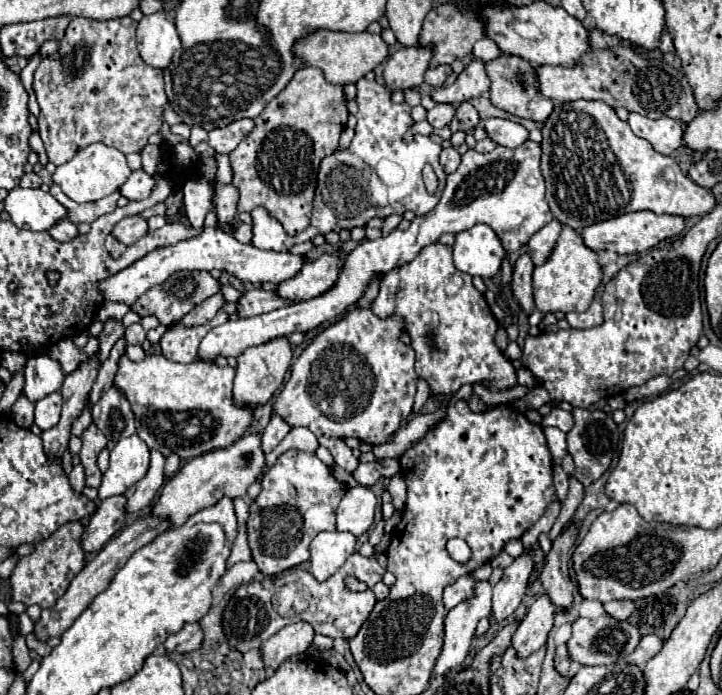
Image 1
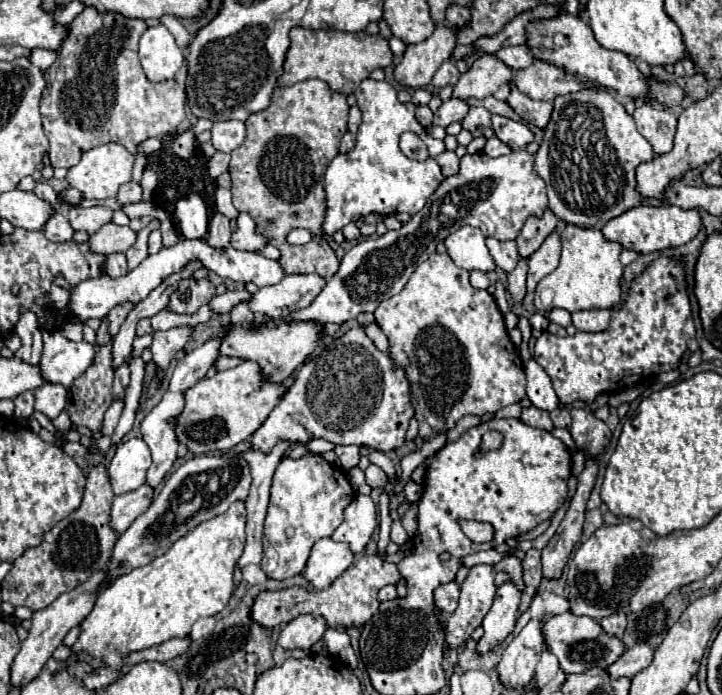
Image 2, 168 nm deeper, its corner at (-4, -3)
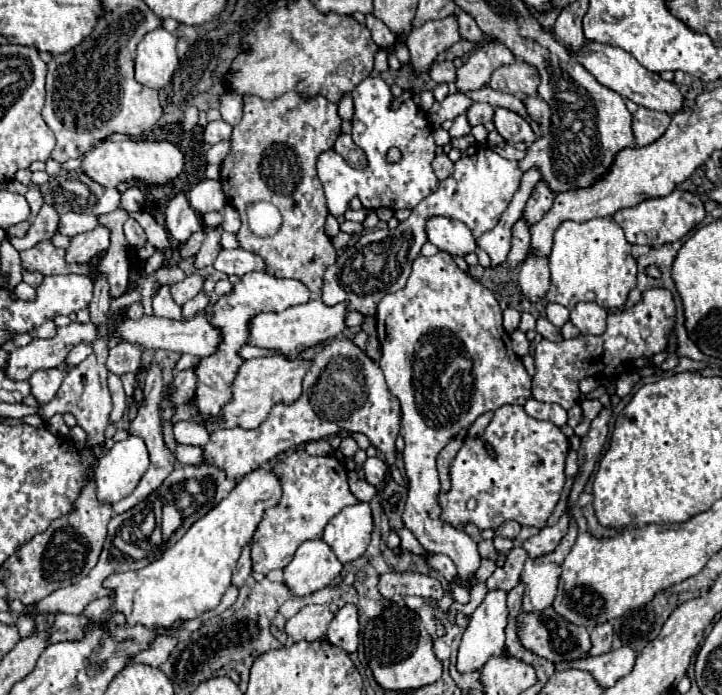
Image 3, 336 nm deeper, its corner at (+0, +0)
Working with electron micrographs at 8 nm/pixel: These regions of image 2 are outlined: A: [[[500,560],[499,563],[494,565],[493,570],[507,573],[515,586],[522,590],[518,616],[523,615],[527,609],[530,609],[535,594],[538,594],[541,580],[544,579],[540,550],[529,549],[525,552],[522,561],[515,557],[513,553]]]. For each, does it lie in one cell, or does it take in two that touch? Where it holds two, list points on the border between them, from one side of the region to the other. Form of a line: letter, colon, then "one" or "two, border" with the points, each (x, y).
A: two, border (521, 561), (522, 575), (523, 589)

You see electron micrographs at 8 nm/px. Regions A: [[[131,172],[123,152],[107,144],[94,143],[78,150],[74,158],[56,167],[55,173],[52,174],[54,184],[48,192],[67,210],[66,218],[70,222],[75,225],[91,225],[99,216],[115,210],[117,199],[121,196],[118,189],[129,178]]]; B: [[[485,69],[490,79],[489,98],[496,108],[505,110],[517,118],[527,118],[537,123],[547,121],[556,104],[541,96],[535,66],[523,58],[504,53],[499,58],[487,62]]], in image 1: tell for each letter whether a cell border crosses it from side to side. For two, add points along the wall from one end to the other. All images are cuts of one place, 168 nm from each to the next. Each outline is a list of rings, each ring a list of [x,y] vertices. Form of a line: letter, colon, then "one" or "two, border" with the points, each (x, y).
A: two, border (54, 184), (56, 183), (67, 196), (78, 202), (94, 201), (115, 190), (117, 191)
B: one

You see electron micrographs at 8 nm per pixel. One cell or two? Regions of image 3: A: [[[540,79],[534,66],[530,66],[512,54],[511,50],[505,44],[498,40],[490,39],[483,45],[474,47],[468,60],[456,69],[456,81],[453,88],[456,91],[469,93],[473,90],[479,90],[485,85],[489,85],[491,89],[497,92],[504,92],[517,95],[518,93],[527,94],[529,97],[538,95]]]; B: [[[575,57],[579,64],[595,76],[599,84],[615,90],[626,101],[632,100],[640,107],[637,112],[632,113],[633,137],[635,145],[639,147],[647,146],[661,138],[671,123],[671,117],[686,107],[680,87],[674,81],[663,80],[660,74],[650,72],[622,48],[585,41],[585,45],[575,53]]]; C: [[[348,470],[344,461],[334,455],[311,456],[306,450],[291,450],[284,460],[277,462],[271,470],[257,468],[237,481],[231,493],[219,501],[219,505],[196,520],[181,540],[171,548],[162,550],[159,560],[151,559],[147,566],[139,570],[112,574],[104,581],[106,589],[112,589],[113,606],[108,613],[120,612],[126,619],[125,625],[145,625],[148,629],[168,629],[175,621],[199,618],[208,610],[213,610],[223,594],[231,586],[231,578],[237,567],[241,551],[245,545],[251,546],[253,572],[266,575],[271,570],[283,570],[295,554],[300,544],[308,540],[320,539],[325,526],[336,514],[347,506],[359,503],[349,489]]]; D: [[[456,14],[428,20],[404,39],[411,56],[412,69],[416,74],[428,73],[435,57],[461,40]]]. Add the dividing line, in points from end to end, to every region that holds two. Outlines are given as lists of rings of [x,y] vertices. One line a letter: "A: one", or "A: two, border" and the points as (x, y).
A: two, border (516, 60), (510, 64), (497, 67), (490, 74), (488, 84)
B: two, border (640, 107), (666, 111), (671, 116)
C: two, border (272, 470), (279, 478), (282, 493), (278, 502), (263, 515), (254, 531), (250, 544)
D: one

